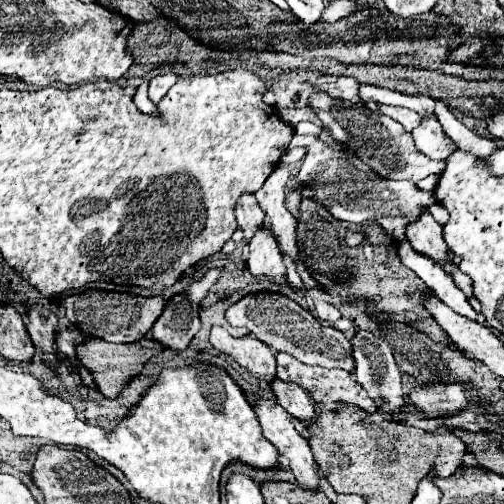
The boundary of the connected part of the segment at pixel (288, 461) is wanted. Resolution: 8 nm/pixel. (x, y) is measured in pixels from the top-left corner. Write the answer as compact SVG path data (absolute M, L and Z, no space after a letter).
M258 399L258 405L254 407L254 413L264 429L264 437L278 449L280 457L282 457L282 463L288 465L288 469L294 473L296 481L300 483L302 489L308 489L308 491L318 491L320 489L320 479L318 479L318 471L314 467L314 459L312 459L312 449L308 445L308 441L304 437L300 437L290 421L290 415L272 399Z

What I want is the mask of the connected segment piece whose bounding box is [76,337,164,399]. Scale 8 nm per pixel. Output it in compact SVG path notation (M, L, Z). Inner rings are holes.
M144 337L136 343L106 343L102 339L86 339L84 345L80 345L76 349L76 355L80 359L80 363L92 373L100 393L108 399L116 399L120 395L120 391L134 379L140 375L144 363L148 363L150 359L154 359L164 347L158 345L156 341L152 341L150 337Z

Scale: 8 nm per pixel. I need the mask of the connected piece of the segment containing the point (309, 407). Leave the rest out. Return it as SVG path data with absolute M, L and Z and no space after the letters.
M276 379L276 381L272 381L272 391L274 391L278 403L292 417L304 421L306 425L312 425L316 421L316 407L304 389L300 389L298 385L284 383L284 381Z

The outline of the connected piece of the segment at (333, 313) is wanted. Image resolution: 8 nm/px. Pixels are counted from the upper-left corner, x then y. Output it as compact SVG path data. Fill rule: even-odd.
M316 301L314 303L314 315L320 319L320 321L326 321L326 323L334 323L340 319L340 311L330 305L330 303L324 303L324 301Z

